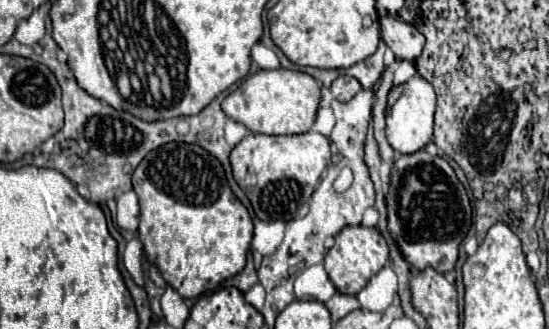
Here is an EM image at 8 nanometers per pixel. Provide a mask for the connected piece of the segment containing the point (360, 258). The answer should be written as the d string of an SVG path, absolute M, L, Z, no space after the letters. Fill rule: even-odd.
M349 225L341 229L335 237L335 245L325 255L325 271L339 293L355 295L359 293L367 281L377 275L389 259L389 248L384 237L375 227L363 227L363 225Z

